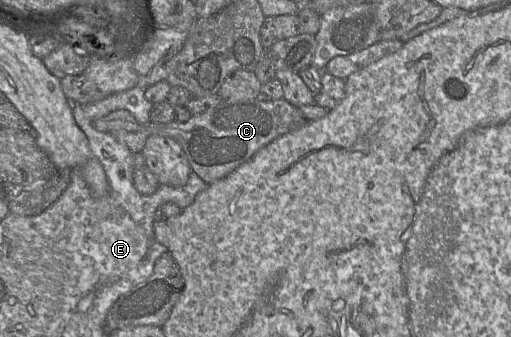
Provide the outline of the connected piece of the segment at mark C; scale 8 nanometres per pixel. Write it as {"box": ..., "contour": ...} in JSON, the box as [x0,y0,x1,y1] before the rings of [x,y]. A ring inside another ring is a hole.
{"box":[93,98,307,185],"contour":[[[282,98],[266,101],[221,100],[207,111],[192,115],[186,122],[149,122],[146,125],[140,125],[129,111],[118,109],[95,120],[93,126],[102,132],[139,131],[149,136],[170,137],[182,147],[192,171],[207,185],[211,185],[232,174],[272,141],[301,128],[307,122],[299,108]]]}

